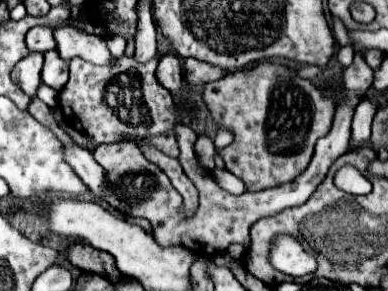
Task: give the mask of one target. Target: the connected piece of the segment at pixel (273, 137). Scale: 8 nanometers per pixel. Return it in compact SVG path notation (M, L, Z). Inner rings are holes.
M256 63L250 69L228 73L220 81L206 83L202 99L218 127L230 129L234 135L234 143L220 149L218 155L224 159L226 169L244 181L246 191L262 191L294 181L308 167L316 141L330 131L336 109L336 99L326 87L298 77L294 69L274 63Z

